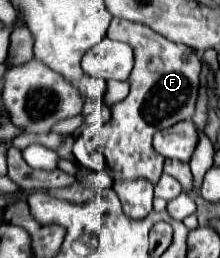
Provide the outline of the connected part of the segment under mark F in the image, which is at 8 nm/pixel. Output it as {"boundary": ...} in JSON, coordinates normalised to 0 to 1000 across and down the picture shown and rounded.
{"boundary":[[[555,70],[509,78],[491,147],[591,171],[618,240],[582,295],[591,364],[582,380],[509,411],[509,457],[473,488],[482,667],[518,698],[655,690],[709,713],[736,674],[745,612],[727,612],[727,597],[709,597],[709,581],[691,574],[691,527],[736,496],[773,496],[800,473],[873,457],[900,380],[909,233],[864,178],[773,163],[673,101]]]}

